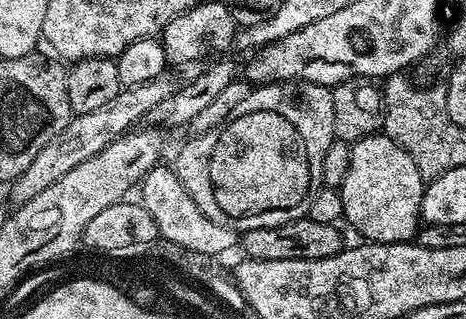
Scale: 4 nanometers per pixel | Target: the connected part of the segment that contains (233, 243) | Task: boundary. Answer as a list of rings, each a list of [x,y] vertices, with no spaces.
[[[164,163],[156,164],[145,175],[138,186],[138,201],[150,213],[150,218],[157,224],[159,236],[169,246],[177,245],[183,249],[189,249],[195,253],[201,253],[203,257],[215,259],[219,253],[227,249],[236,249],[238,245],[237,230],[230,227],[222,227],[222,223],[214,223],[202,210],[190,199],[190,195],[176,175],[175,168],[164,166]]]

